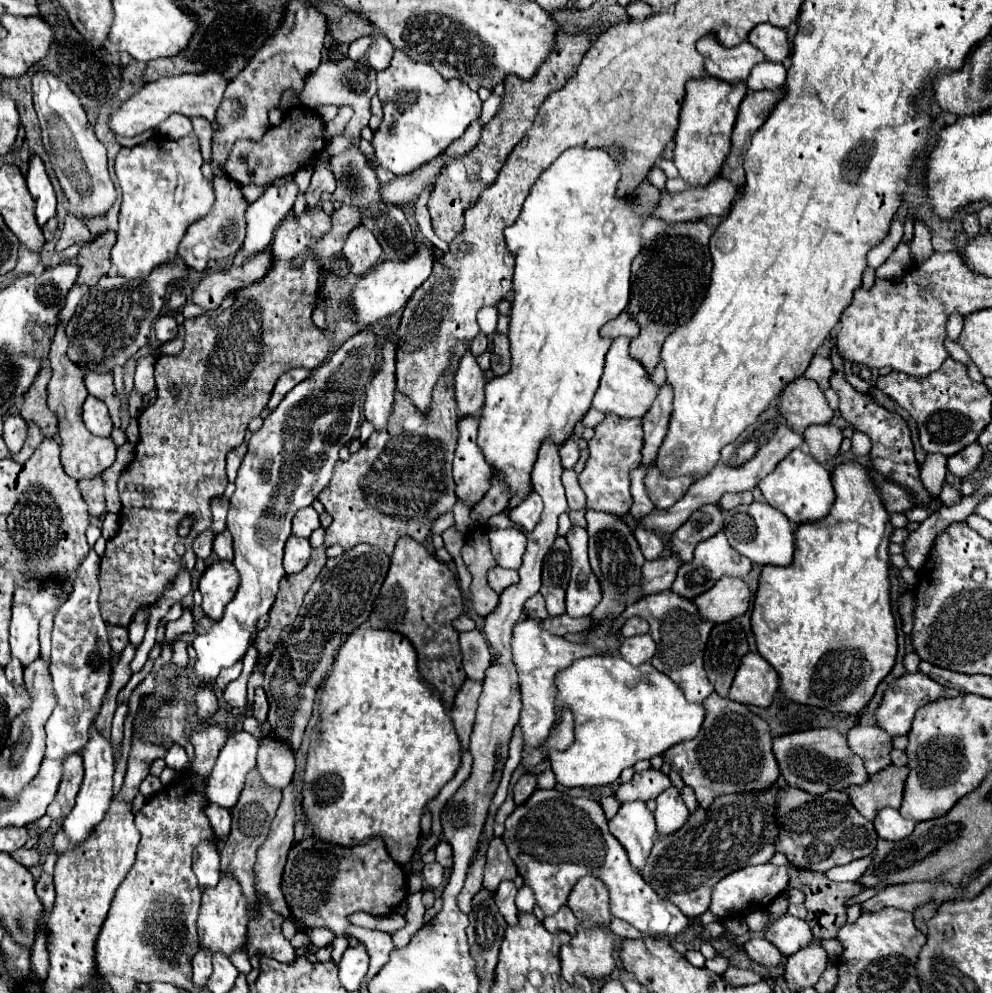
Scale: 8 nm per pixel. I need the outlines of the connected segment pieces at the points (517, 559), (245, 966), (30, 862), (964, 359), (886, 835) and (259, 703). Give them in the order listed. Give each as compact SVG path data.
M496 528L490 530L488 536L498 566L518 570L526 550L526 534L516 528Z
M244 950L244 952L238 952L236 956L232 956L232 964L240 970L240 974L248 974L248 972L252 970L252 966L250 966L250 962L248 962L246 950Z
M20 848L20 850L12 852L10 856L12 856L16 862L20 862L22 866L26 866L26 868L32 868L32 866L40 864L40 854L38 854L38 850L34 850L34 848L30 848L30 850Z
M948 340L948 344L946 344L946 348L948 348L948 352L950 352L950 356L954 358L954 360L958 360L958 362L962 362L964 366L968 366L968 364L972 364L972 358L966 354L966 350L960 346L960 344L956 344L956 342L952 342L952 340Z
M884 808L874 818L874 828L882 840L904 840L914 830L914 820L906 820L900 816L896 808Z
M256 688L256 702L254 702L254 708L252 708L252 716L254 716L258 722L264 722L264 720L266 720L266 714L268 714L266 694L264 694L262 688Z

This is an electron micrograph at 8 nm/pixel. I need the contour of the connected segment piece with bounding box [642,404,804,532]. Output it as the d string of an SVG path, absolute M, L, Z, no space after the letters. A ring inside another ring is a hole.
M768 406L768 410L764 410L758 418L758 422L750 424L744 430L744 436L740 436L740 440L736 440L736 444L730 444L722 450L722 458L718 460L716 468L704 476L704 480L696 480L688 492L684 494L684 498L680 498L672 508L668 510L654 510L650 516L646 516L642 520L642 524L654 532L674 532L676 528L680 528L680 524L684 524L684 520L698 508L702 508L704 504L716 504L726 492L744 492L744 490L752 490L764 476L768 476L768 472L772 472L772 468L792 450L802 446L804 436L794 430L792 426L786 424L784 414L780 412L778 406ZM744 446L754 446L754 454L752 458L744 458L744 462L740 464L740 448Z

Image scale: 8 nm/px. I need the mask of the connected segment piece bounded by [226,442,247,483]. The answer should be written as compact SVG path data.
M243 442L241 446L238 446L228 452L226 456L226 472L228 481L233 483L236 480L238 469L241 462L247 452L247 443Z

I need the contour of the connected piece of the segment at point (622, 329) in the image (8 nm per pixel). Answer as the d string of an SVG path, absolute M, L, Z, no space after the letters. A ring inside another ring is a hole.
M622 312L616 320L612 320L612 322L608 322L604 328L602 328L602 332L600 332L600 336L604 336L604 338L618 338L618 336L626 336L626 338L636 338L636 332L638 332L638 328L636 328L636 322L632 322L630 320L630 316L626 316L626 312Z

